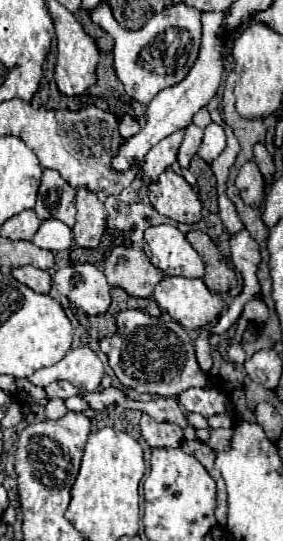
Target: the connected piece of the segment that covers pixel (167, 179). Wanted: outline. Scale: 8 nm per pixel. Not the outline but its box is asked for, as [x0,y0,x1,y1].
[148,168,202,224]

